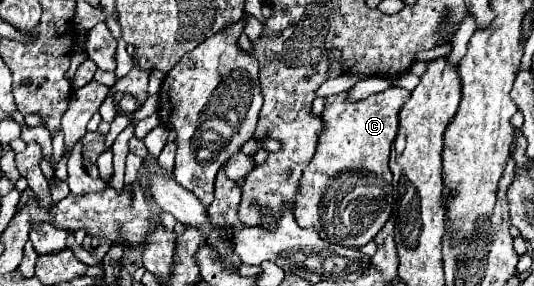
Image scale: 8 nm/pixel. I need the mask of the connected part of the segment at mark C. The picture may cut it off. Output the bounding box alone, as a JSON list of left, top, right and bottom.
[294,87,410,247]

